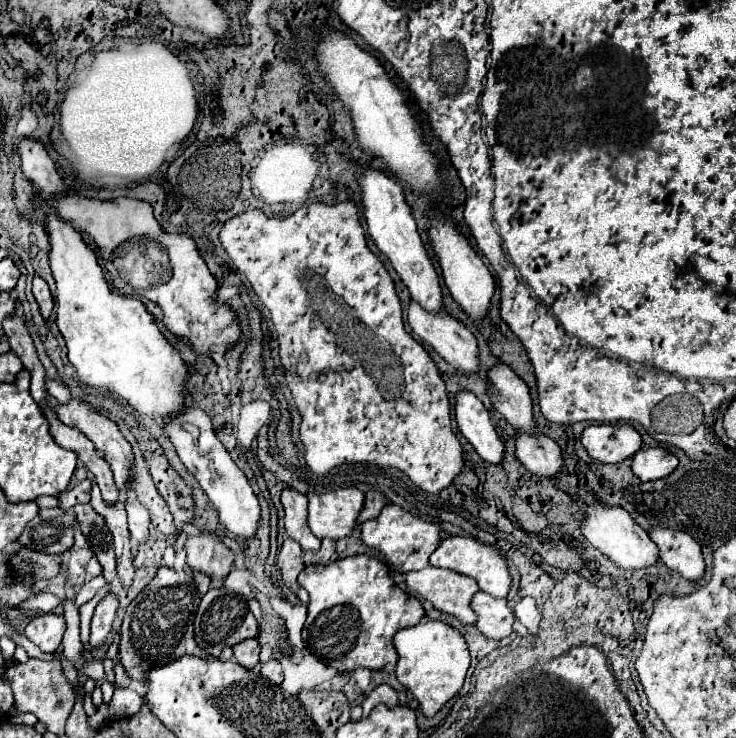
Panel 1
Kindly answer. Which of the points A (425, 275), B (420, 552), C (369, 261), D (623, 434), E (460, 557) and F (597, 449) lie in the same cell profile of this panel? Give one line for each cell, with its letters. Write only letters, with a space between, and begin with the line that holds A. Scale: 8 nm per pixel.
A
B
C
D F
E

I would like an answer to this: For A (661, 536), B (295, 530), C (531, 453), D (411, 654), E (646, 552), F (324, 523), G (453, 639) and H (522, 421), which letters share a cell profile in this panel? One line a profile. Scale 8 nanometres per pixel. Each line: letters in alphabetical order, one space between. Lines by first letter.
A
B
C
D G
E
F
H

